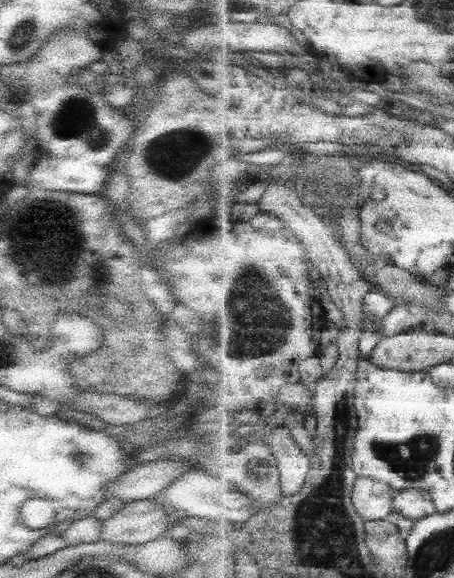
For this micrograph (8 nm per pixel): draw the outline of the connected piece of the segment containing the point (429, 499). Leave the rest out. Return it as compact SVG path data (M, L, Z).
M407 489L396 493L395 512L403 514L414 523L438 512L431 493L421 489Z

